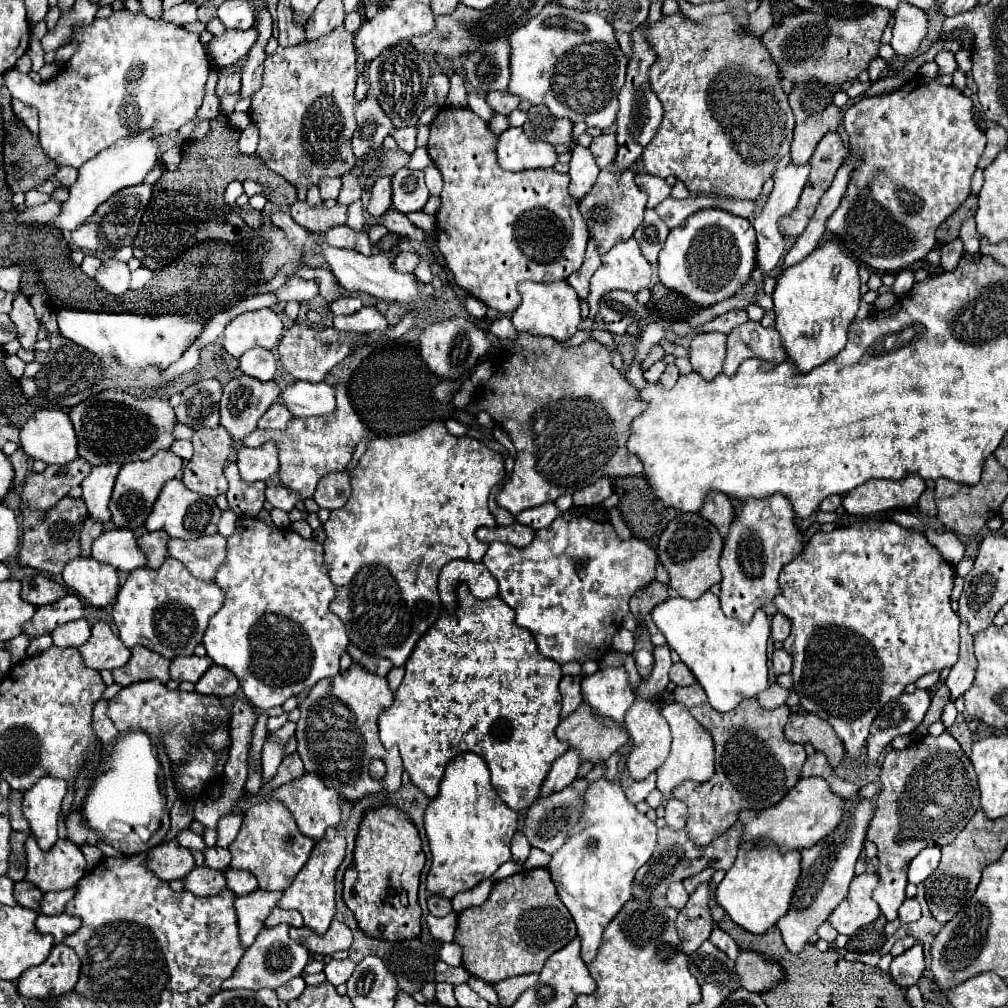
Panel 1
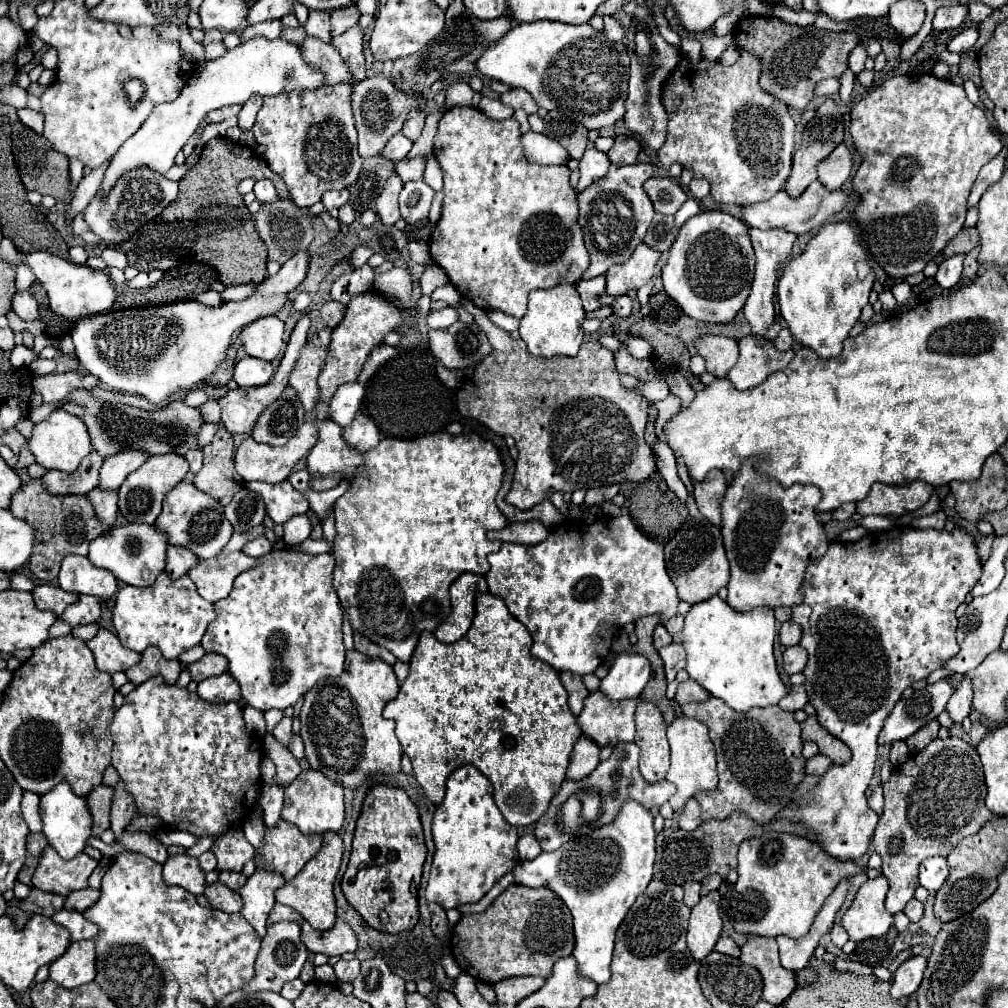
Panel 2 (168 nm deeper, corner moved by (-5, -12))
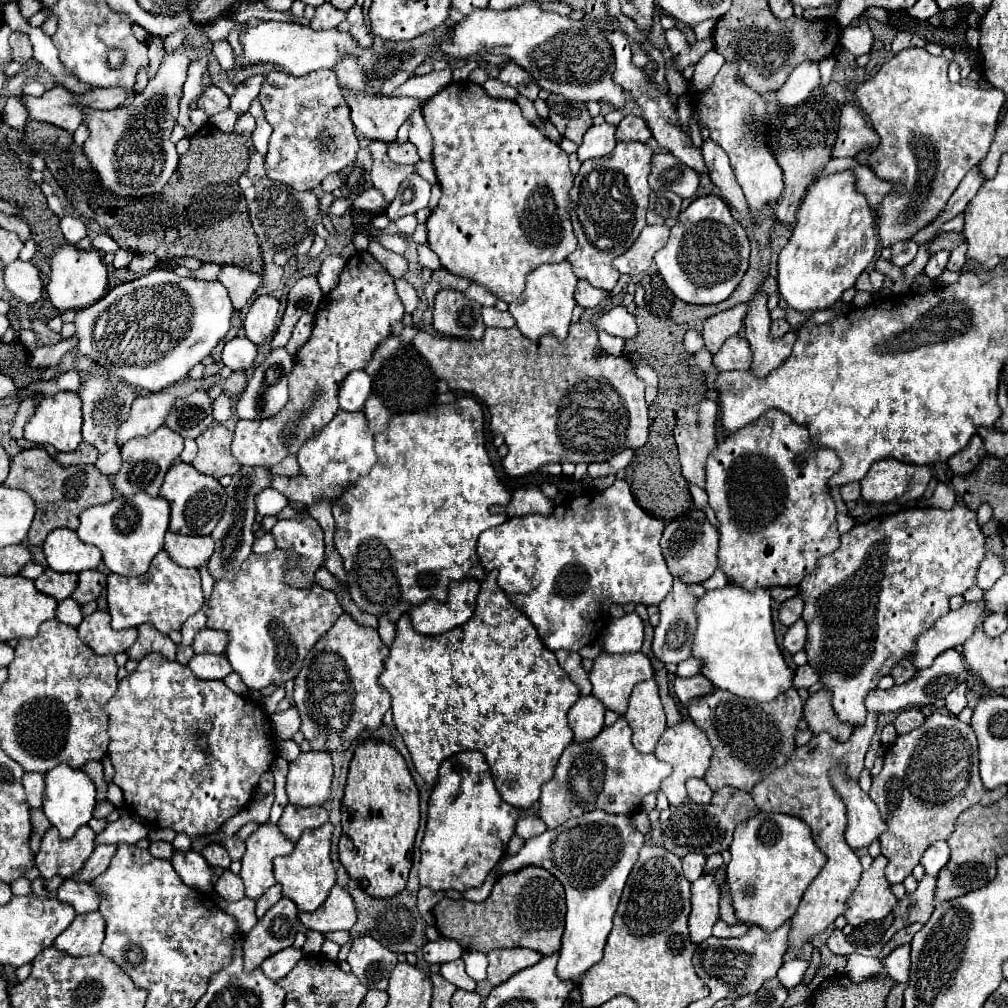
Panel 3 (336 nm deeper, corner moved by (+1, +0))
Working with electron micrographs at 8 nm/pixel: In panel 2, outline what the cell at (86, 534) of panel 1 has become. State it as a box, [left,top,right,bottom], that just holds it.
[87,488,117,530]

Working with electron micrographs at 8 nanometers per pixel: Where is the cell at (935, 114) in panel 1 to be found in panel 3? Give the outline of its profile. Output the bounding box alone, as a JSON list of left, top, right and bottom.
[855,48,1005,246]

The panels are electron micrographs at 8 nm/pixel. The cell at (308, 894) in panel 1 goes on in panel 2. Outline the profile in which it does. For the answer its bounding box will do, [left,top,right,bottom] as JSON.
[277,832,343,930]

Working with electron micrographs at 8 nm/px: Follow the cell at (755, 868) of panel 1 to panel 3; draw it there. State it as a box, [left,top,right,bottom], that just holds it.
[727,814,827,930]

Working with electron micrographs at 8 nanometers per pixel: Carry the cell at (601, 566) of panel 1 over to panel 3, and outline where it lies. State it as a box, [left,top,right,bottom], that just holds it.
[477,480,673,652]

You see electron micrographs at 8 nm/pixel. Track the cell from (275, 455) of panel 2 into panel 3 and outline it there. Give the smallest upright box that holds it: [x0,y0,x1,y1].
[231,252,405,468]

